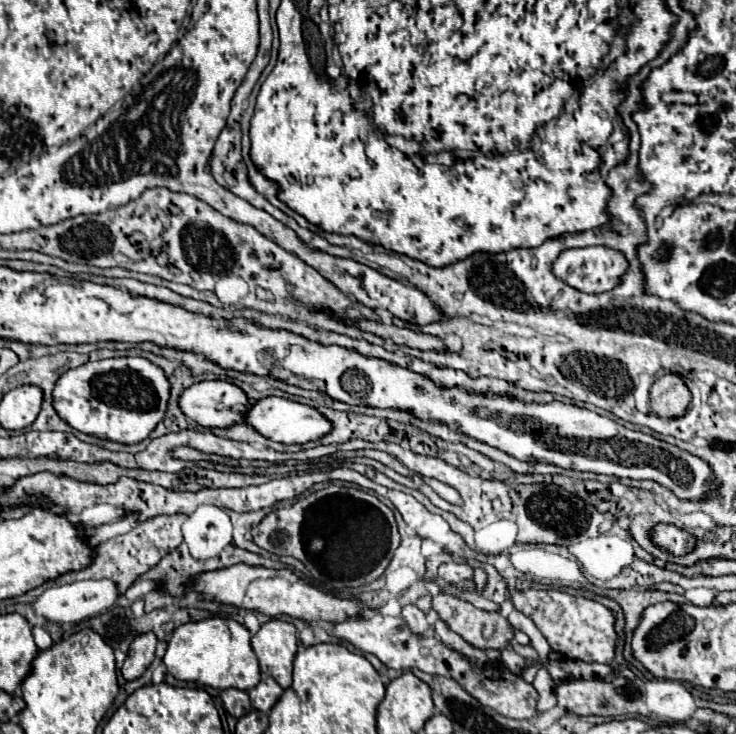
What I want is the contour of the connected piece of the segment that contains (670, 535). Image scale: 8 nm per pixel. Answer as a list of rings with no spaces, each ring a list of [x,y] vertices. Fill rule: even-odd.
[[[658,524],[658,526],[654,526],[652,540],[660,548],[664,548],[664,550],[676,554],[676,556],[688,554],[694,548],[694,542],[696,542],[692,534],[676,528],[676,526],[670,526],[670,524]]]

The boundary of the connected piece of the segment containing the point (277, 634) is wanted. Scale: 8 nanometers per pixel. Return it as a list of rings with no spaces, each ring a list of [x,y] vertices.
[[[268,620],[252,636],[252,650],[258,656],[260,670],[272,676],[282,688],[292,684],[292,662],[296,656],[296,626],[284,620]]]

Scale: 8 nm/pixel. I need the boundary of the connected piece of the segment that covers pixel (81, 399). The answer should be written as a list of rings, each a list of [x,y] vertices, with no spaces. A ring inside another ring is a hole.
[[[110,358],[110,360],[98,360],[98,362],[86,362],[78,368],[66,370],[52,390],[52,406],[58,412],[62,420],[66,420],[72,428],[98,436],[108,438],[124,444],[136,444],[156,428],[156,424],[164,418],[166,404],[168,404],[168,392],[170,384],[164,376],[164,372],[148,362],[146,358]]]

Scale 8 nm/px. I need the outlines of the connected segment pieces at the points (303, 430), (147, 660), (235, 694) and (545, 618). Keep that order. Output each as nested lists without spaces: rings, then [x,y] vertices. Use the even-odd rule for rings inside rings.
[[[268,396],[268,398],[256,400],[248,408],[244,422],[248,426],[252,426],[256,432],[260,432],[262,436],[266,436],[274,442],[282,442],[282,444],[306,444],[310,440],[324,436],[330,430],[330,422],[314,408],[300,404],[300,402],[286,400],[286,398],[278,398],[278,396]]]
[[[154,632],[140,634],[134,640],[134,644],[130,644],[128,658],[126,658],[124,666],[122,666],[122,676],[126,680],[140,678],[146,672],[146,668],[152,664],[154,652],[156,652],[156,634]]]
[[[228,688],[224,690],[222,694],[222,702],[224,702],[224,708],[234,716],[234,718],[240,718],[244,716],[246,712],[250,712],[250,698],[244,690],[238,690],[238,688]]]
[[[530,588],[524,592],[510,594],[510,600],[514,608],[532,618],[532,622],[544,634],[554,652],[584,662],[600,662],[600,664],[614,662],[616,640],[618,640],[618,634],[614,630],[616,618],[604,604],[588,600],[584,596],[572,596],[568,592],[544,590],[544,588]]]

